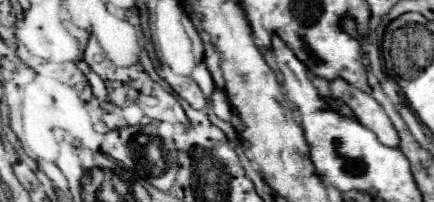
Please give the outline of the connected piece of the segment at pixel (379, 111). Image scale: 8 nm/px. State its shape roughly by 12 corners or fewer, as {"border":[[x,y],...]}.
{"border":[[330,82],[332,96],[354,116],[384,146],[400,146],[400,134],[370,94]]}

